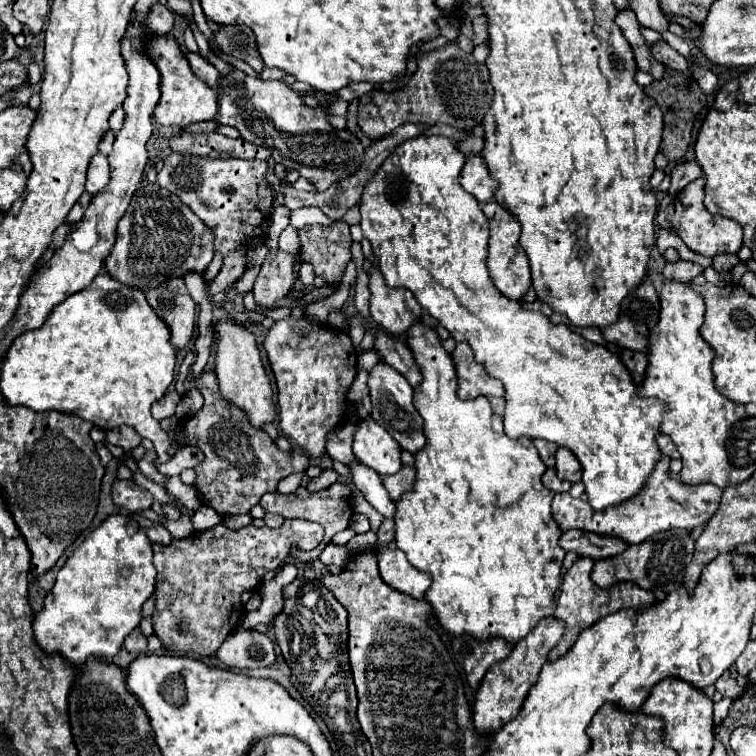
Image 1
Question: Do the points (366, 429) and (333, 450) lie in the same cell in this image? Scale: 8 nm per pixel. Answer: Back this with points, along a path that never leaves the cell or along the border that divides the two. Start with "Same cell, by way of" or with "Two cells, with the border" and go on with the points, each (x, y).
Two cells, with the border (356, 422), (356, 429), (355, 433), (353, 434), (353, 443), (351, 446), (351, 448), (353, 449), (353, 454), (355, 455), (356, 459)

